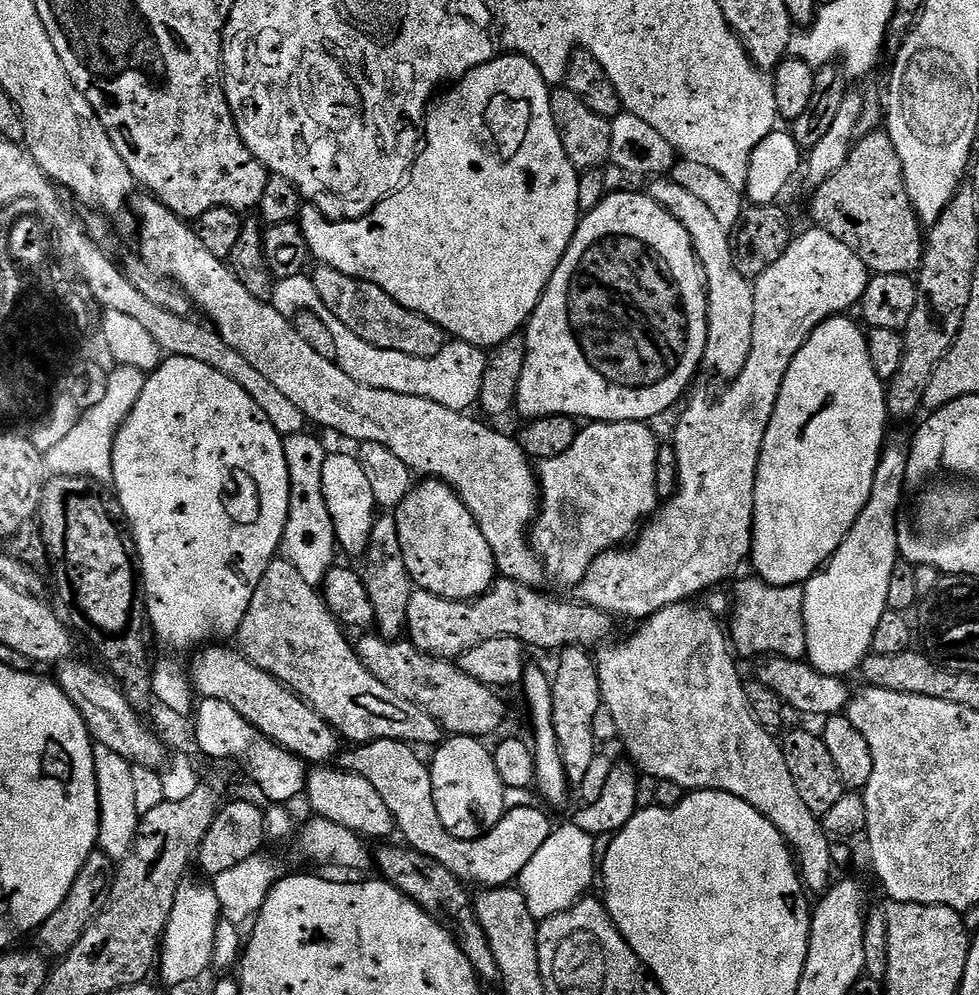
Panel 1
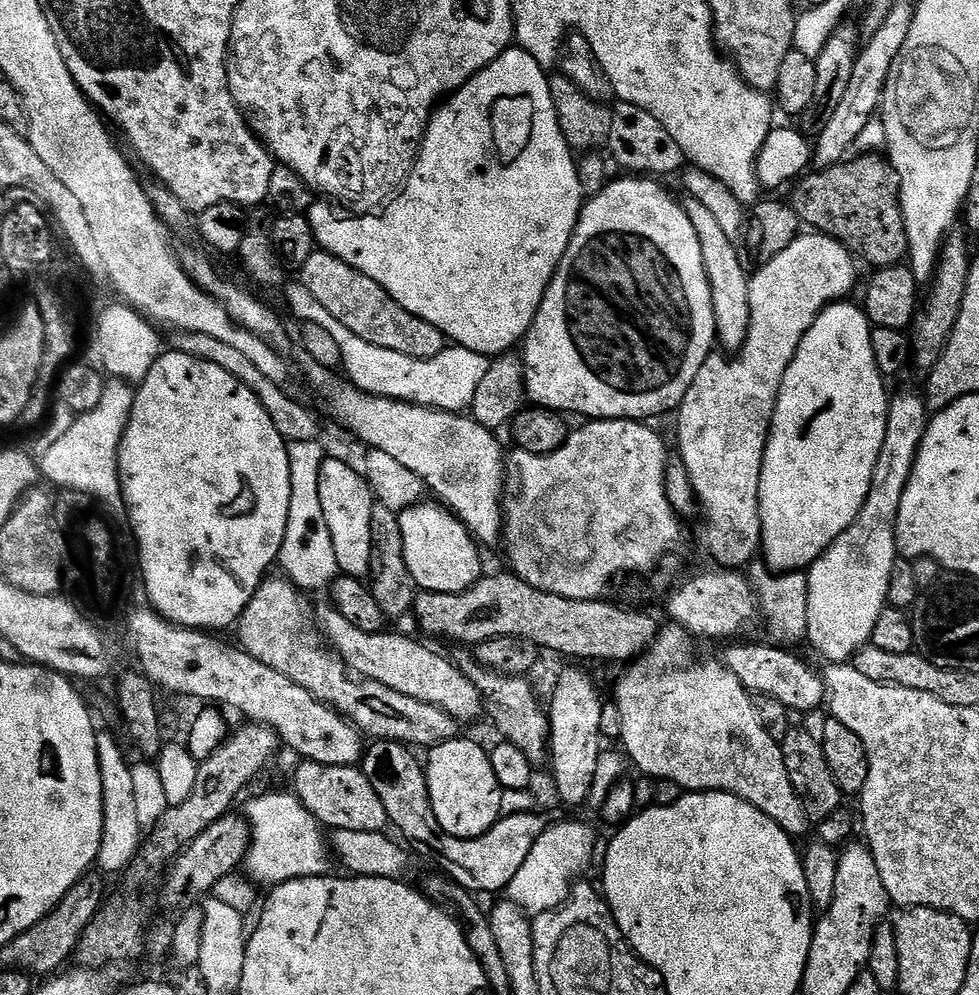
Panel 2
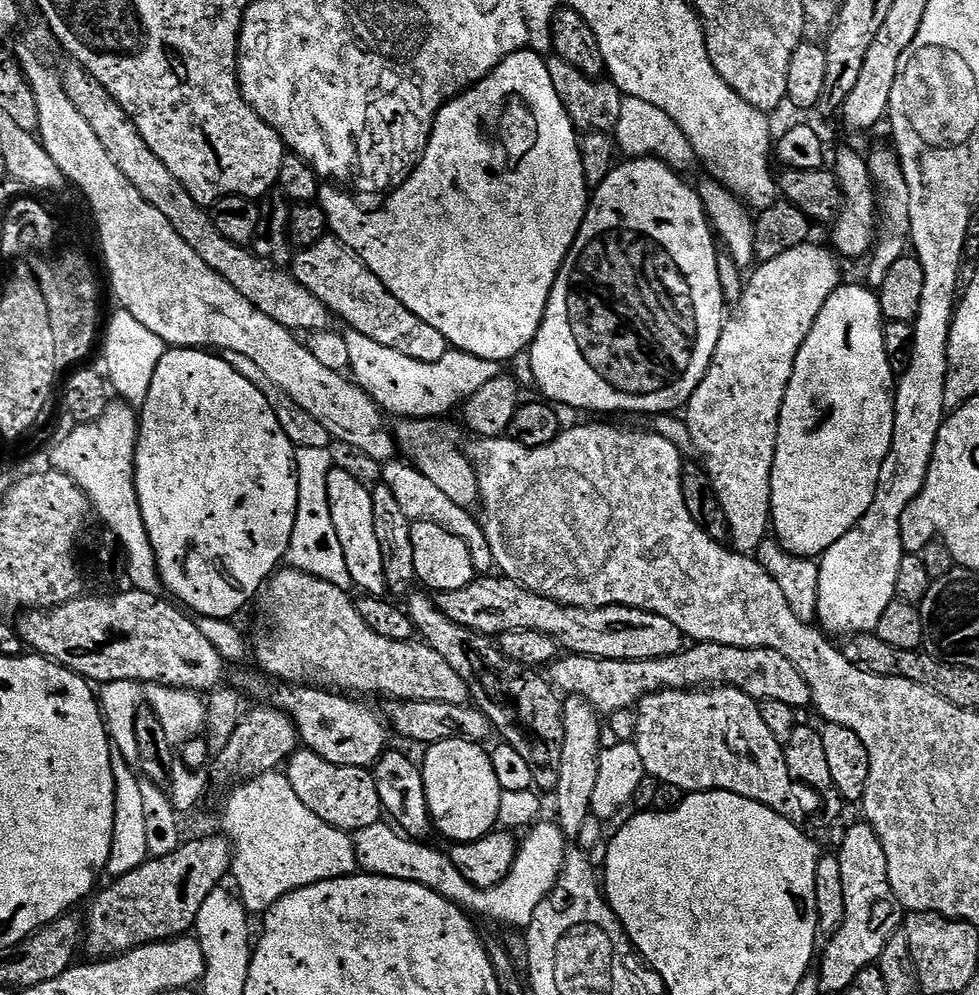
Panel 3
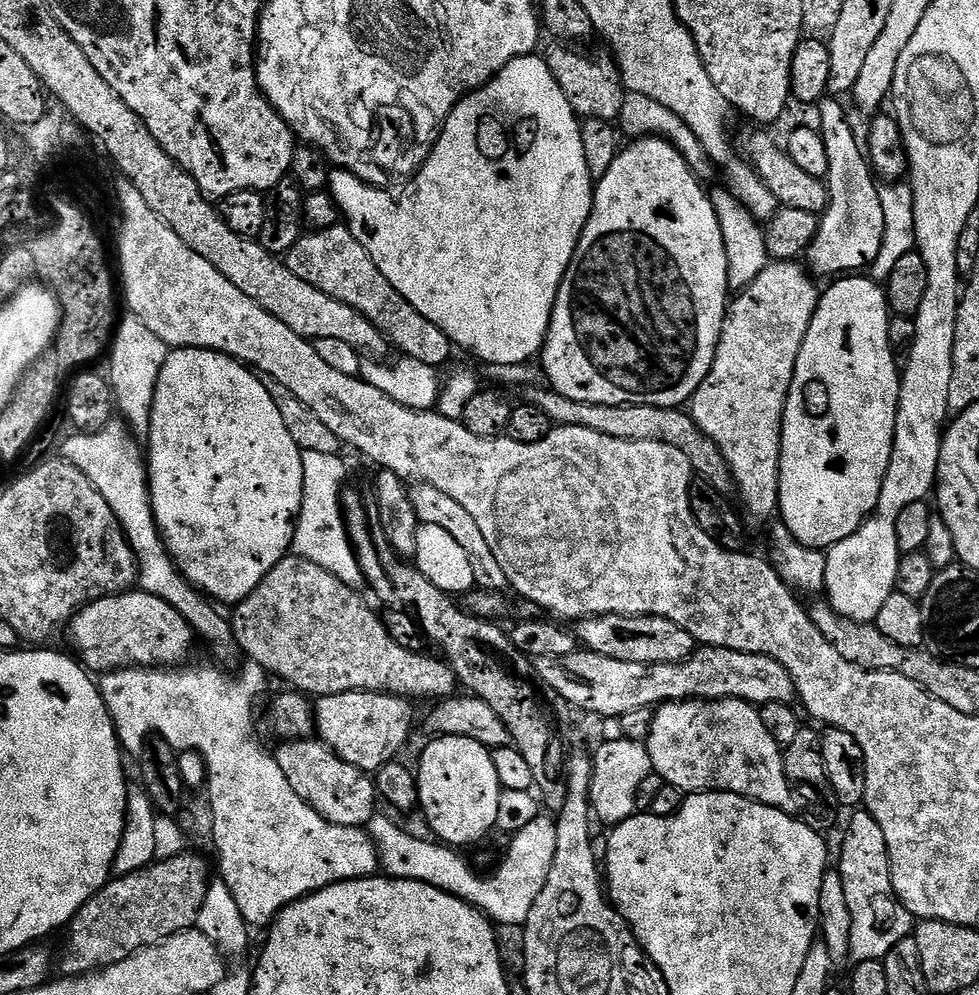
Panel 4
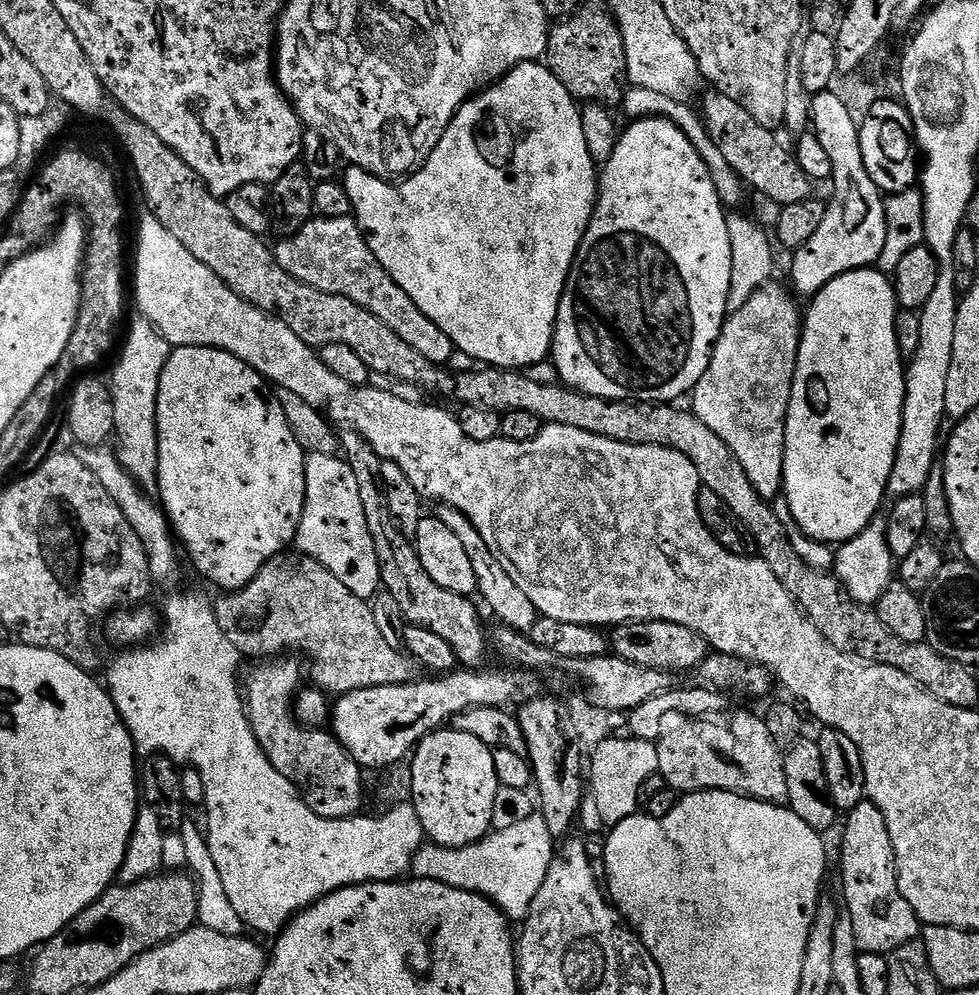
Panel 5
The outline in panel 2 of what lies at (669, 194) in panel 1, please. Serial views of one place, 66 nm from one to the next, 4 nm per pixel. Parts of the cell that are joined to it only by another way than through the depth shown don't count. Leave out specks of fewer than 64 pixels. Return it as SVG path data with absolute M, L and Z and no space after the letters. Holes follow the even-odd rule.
M687 197L683 205L702 244L704 269L712 287L712 309L716 319L719 347L724 347L721 348L724 350L732 350L728 348L739 350L744 347L750 330L750 286L748 285L750 272L744 269L745 261L742 256L740 261L740 256L736 253L733 237L726 234L714 214L702 202L692 197Z

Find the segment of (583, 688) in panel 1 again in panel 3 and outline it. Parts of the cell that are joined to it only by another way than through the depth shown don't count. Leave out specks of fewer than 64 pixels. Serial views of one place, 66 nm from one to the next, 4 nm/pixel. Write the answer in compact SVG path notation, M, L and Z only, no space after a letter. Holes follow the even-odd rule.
M569 695L567 699L563 701L564 705L564 737L562 738L562 762L558 762L558 786L556 787L556 791L554 793L554 799L556 799L556 816L554 816L554 823L559 826L564 831L565 837L573 838L572 836L576 836L580 831L583 830L584 827L588 824L588 816L591 817L593 815L592 810L592 799L594 798L594 786L598 782L598 762L600 761L600 754L602 751L602 743L600 744L600 726L602 730L602 724L600 724L596 719L598 719L598 713L595 708L593 708L590 701L588 701L584 697Z

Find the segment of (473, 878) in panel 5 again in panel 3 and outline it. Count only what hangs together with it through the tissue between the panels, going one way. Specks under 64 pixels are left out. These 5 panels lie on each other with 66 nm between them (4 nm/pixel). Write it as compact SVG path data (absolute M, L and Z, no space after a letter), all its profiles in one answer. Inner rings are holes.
M388 822L366 826L361 832L355 833L356 862L365 873L373 876L418 882L434 890L451 904L459 904L473 917L485 916L488 920L497 920L500 924L514 924L520 930L524 930L534 918L538 902L542 902L551 894L564 865L564 853L570 847L564 831L557 824L542 823L532 824L526 832L528 837L519 841L516 860L506 878L486 889L471 885L459 873L458 867L451 861L447 851L439 852L438 849L426 844L428 842L409 838Z

